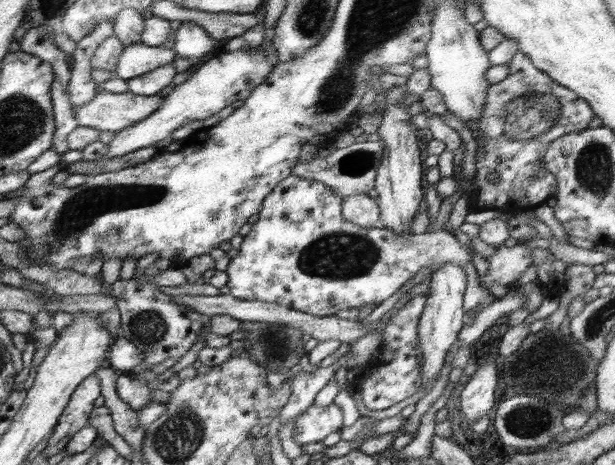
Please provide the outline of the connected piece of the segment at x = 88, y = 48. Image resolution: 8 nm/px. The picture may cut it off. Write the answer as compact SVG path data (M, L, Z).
M105 20L93 33L76 42L76 49L71 56L73 58L72 79L68 83L69 98L75 107L90 103L98 93L99 83L92 80L91 57L99 45L111 35L113 35L113 23Z

